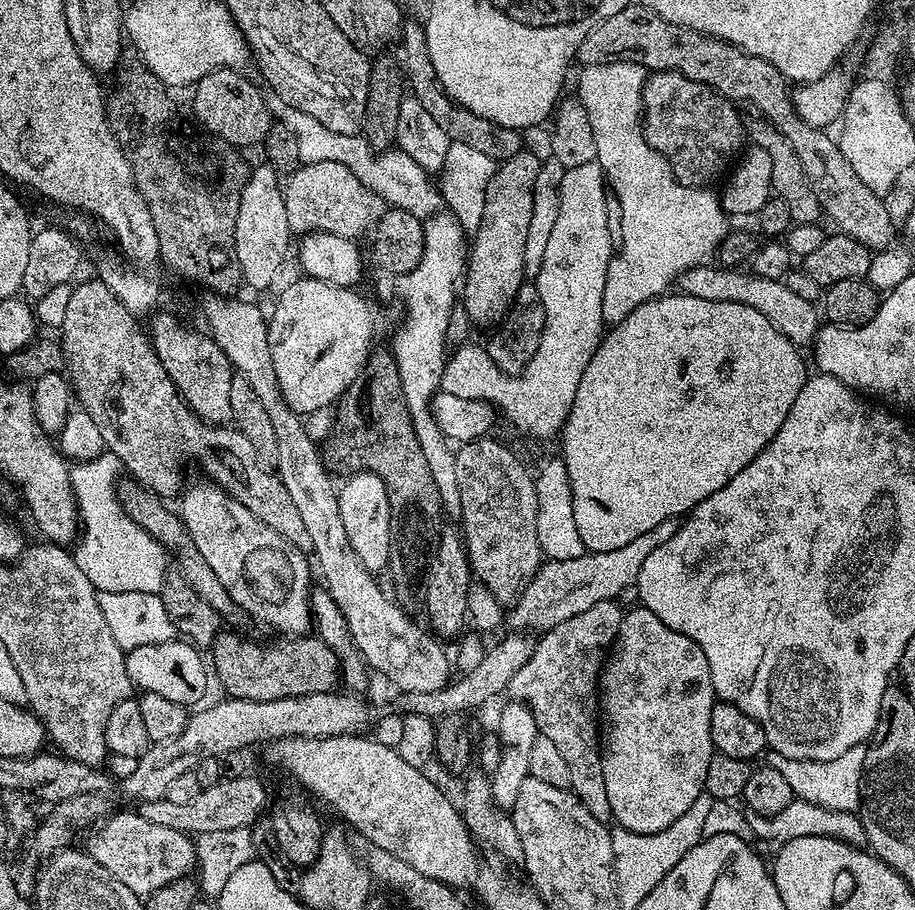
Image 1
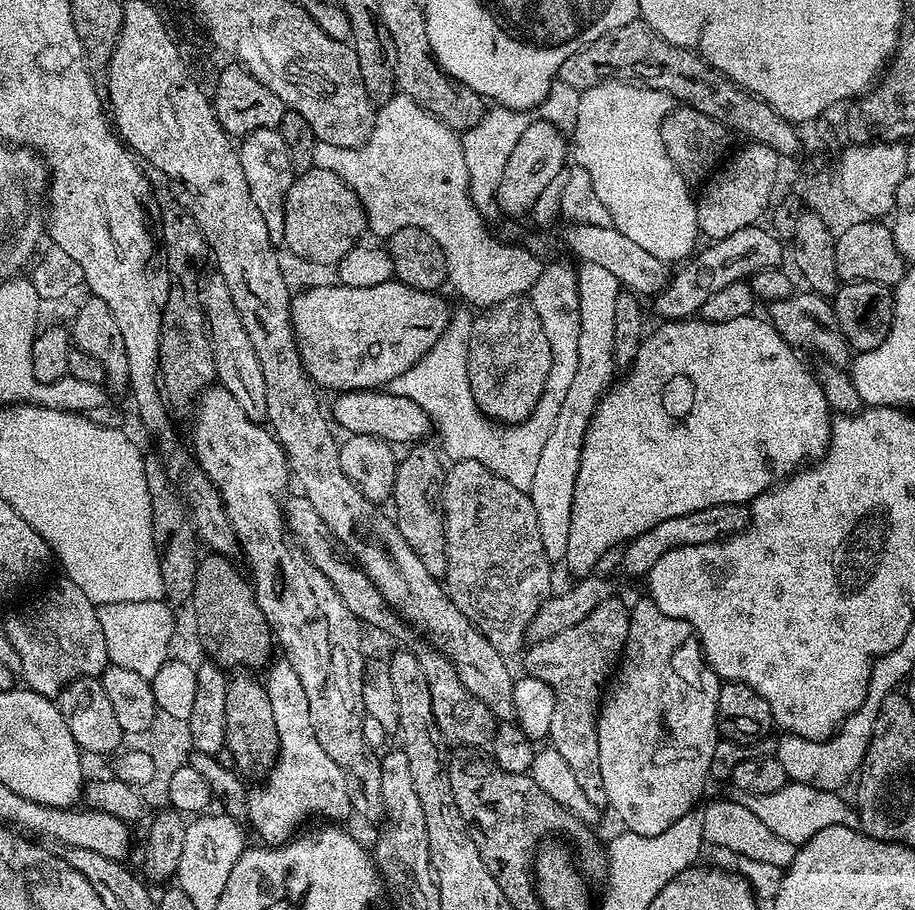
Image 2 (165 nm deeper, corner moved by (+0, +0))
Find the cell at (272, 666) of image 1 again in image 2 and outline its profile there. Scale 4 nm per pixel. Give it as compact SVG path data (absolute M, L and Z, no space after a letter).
M213 552L207 553L207 555L206 557L203 555L197 563L195 586L190 601L200 644L209 655L207 657L226 670L231 670L231 668L236 668L239 665L258 666L269 658L272 648L274 652L274 637L269 624L266 622L265 615L262 614L261 607L258 606L255 589L249 579L240 574L229 557Z

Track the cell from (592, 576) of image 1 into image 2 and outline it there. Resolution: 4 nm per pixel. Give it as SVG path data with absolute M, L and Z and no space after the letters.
M723 504L710 506L706 510L694 510L694 514L678 514L678 518L666 518L666 522L658 522L646 534L638 534L623 549L624 572L628 576L647 577L648 571L670 550L678 550L682 546L702 546L715 540L723 540L748 526L749 509L742 504Z

